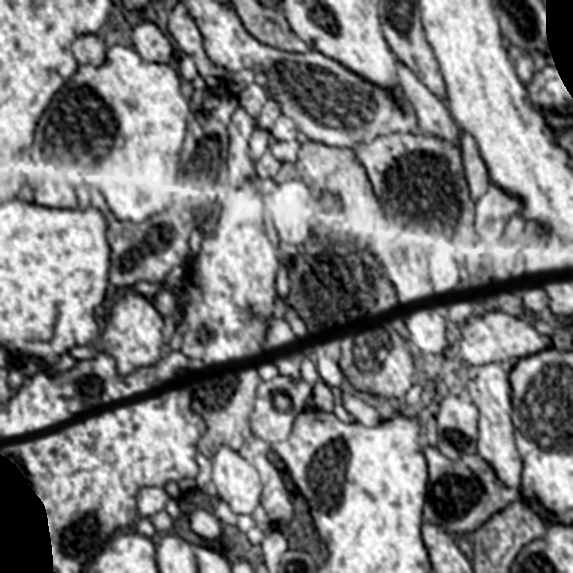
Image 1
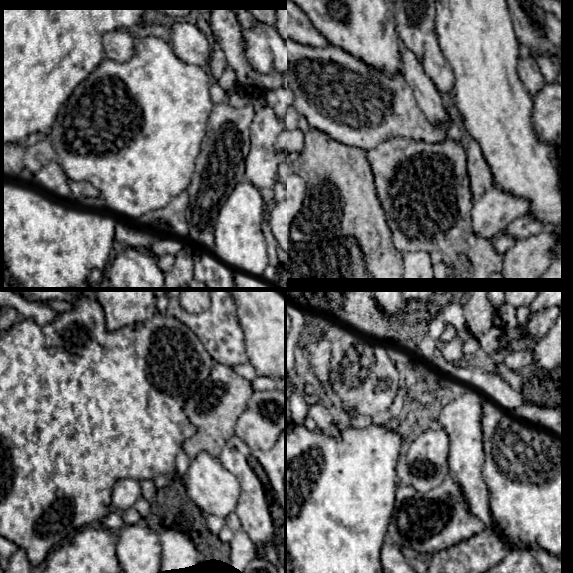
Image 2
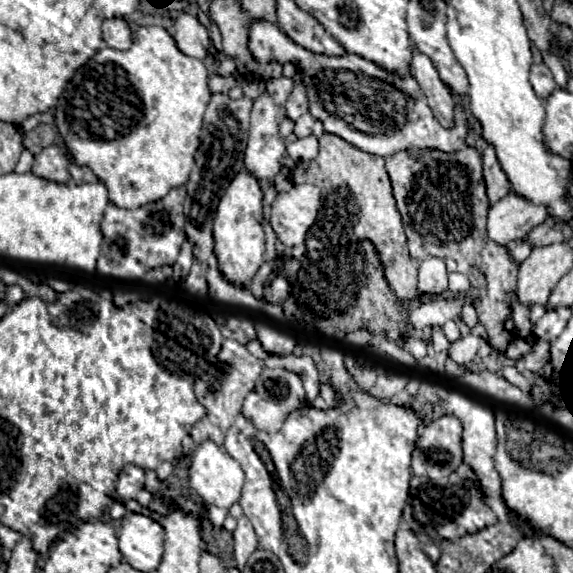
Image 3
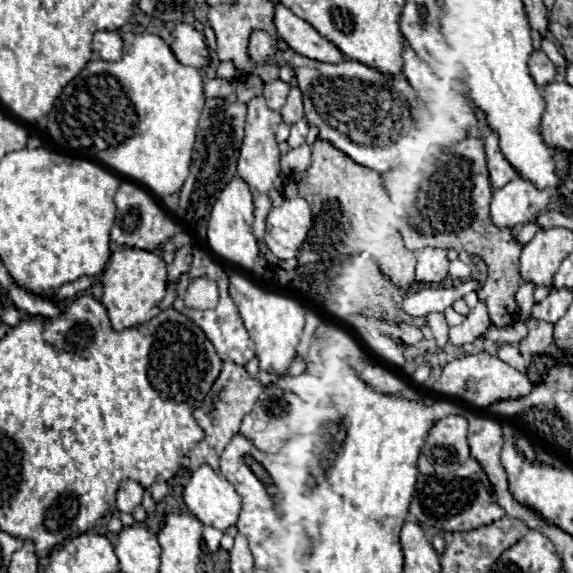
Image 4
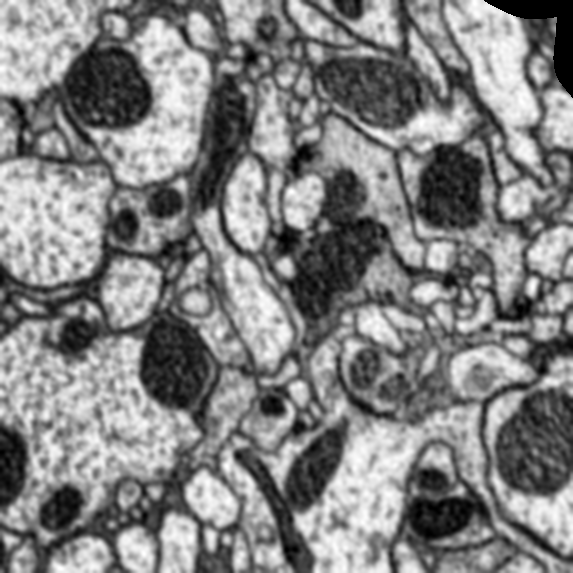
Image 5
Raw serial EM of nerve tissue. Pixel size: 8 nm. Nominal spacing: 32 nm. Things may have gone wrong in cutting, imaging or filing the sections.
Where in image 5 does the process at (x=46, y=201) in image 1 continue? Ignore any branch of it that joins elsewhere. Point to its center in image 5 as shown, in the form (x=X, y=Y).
(x=51, y=144)

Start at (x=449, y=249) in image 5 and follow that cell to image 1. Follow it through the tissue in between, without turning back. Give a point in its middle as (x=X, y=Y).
(x=444, y=272)

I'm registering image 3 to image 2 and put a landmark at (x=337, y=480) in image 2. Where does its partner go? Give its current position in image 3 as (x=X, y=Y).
(x=351, y=466)

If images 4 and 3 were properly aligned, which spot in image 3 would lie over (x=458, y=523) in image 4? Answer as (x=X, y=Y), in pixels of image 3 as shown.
(x=452, y=529)

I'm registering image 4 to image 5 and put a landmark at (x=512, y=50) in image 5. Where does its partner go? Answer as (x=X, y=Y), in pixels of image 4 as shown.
(x=512, y=46)

